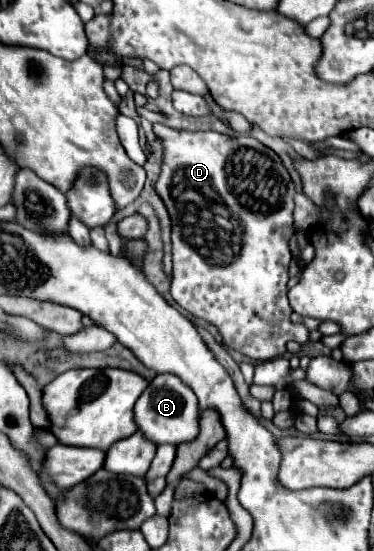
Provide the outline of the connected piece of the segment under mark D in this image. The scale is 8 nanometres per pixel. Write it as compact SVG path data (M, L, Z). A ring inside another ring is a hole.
M154 123L152 127L154 135L162 139L162 147L164 147L164 155L162 155L162 171L158 181L154 183L154 191L160 195L160 199L164 201L170 219L172 219L172 299L184 307L188 313L192 313L198 319L204 319L212 325L218 327L220 335L222 335L222 343L250 359L258 359L258 361L268 361L268 359L276 359L282 357L286 353L286 343L288 341L296 341L300 345L306 345L310 341L310 331L302 325L290 323L290 305L288 305L288 267L292 261L292 253L288 249L288 241L294 233L294 219L292 219L292 211L294 211L294 183L288 175L288 171L284 169L280 157L268 149L266 145L262 145L260 141L256 141L250 135L238 135L238 137L230 137L230 135L222 135L216 131L178 131L172 127L166 127L161 123Z

